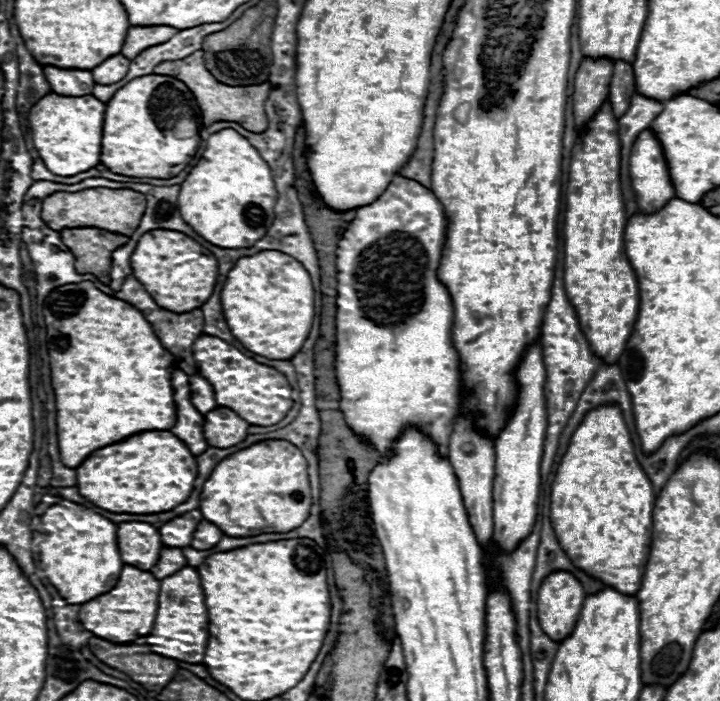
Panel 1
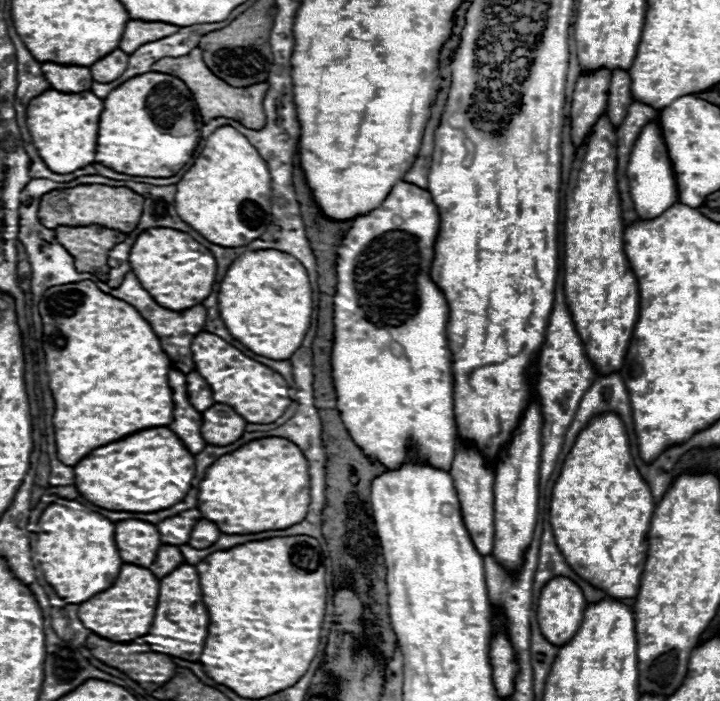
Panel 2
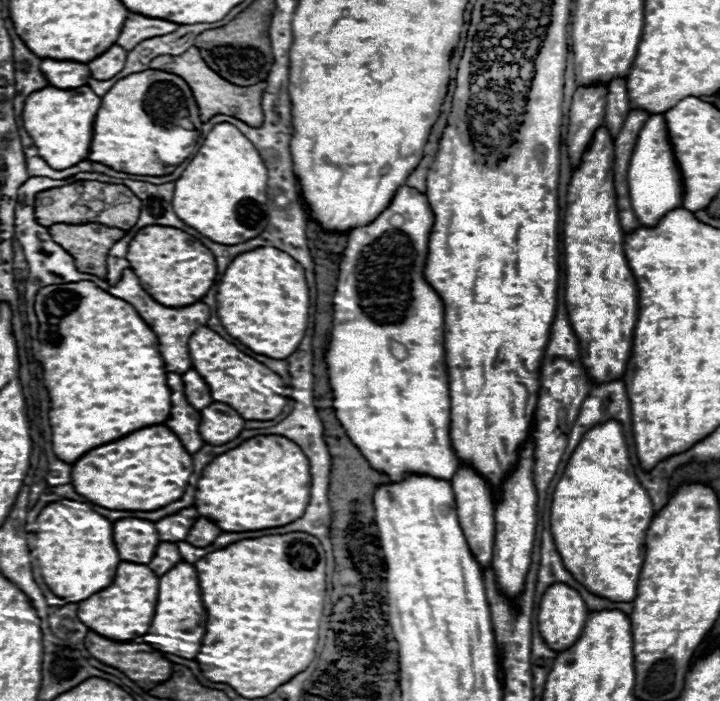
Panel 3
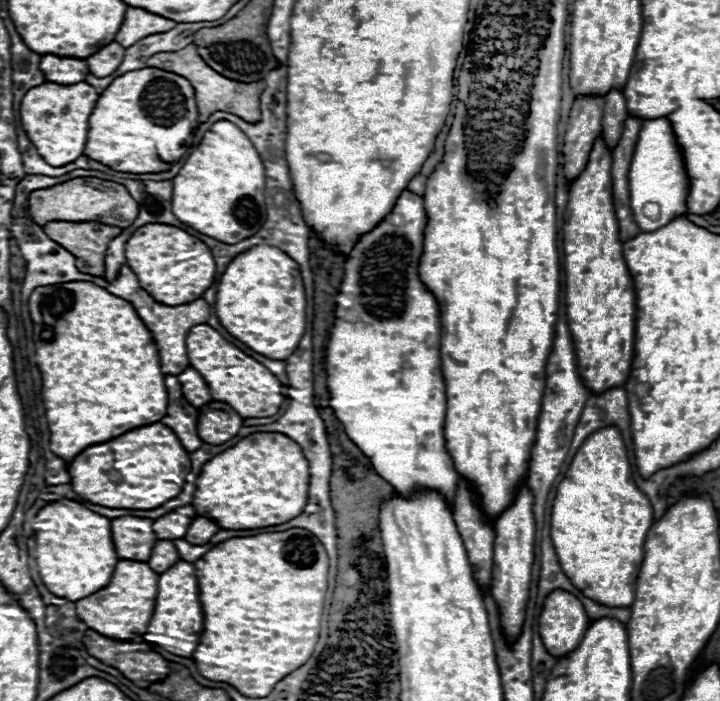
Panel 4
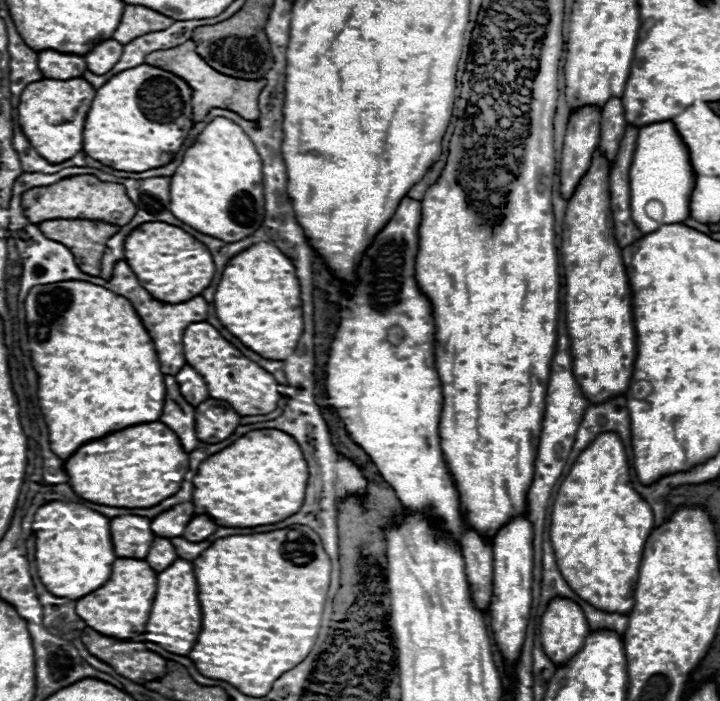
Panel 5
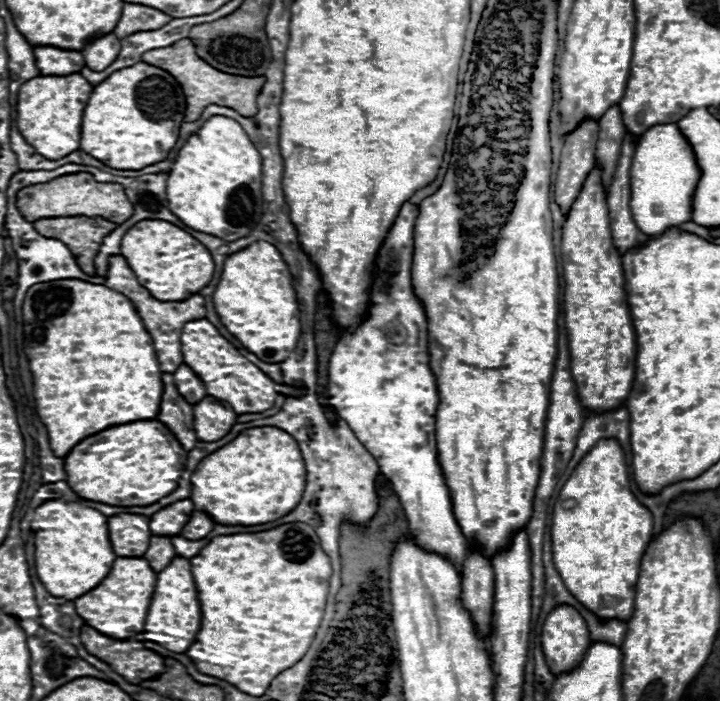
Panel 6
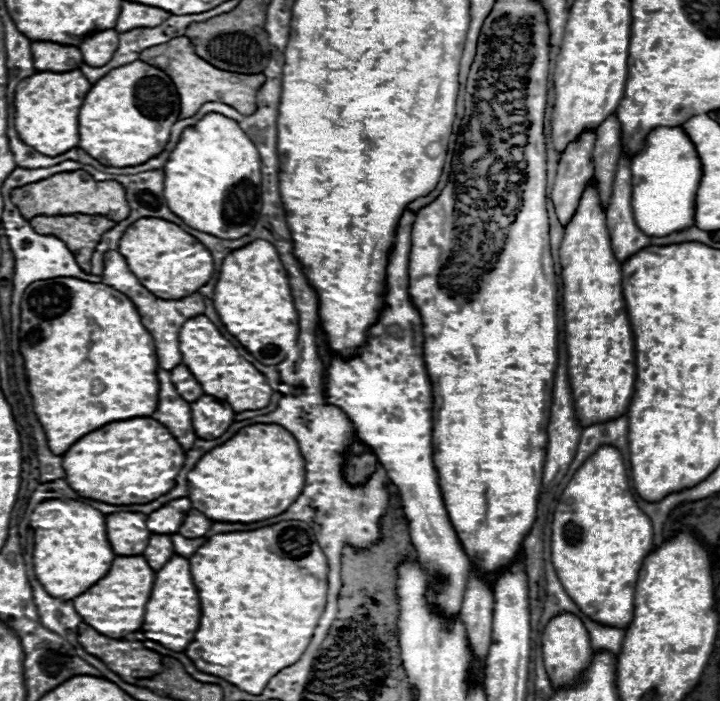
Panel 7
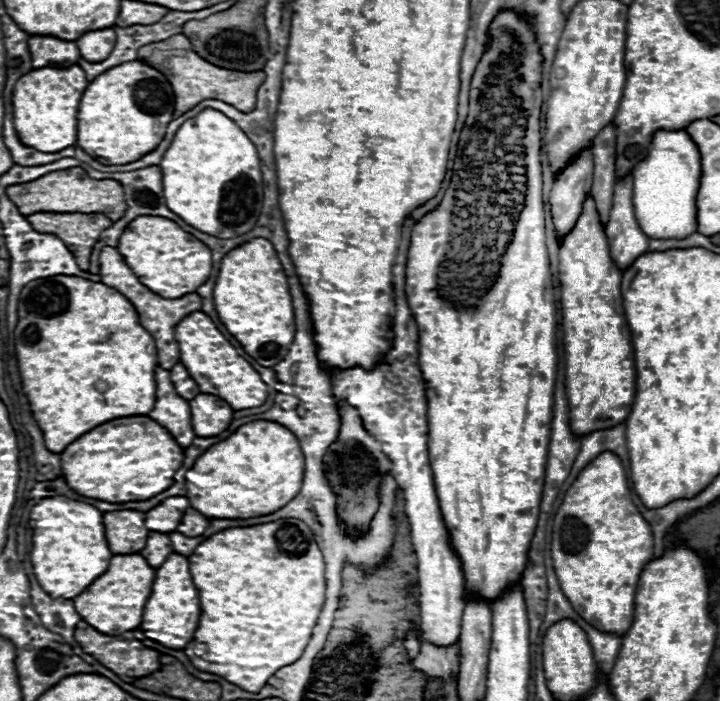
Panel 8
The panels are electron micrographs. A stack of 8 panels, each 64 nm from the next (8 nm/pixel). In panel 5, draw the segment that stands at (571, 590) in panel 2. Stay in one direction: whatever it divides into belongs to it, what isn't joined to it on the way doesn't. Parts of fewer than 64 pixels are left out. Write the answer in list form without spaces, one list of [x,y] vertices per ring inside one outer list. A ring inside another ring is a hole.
[[[570,598],[550,600],[540,620],[540,640],[556,666],[570,660],[584,644],[590,626],[582,608]]]

